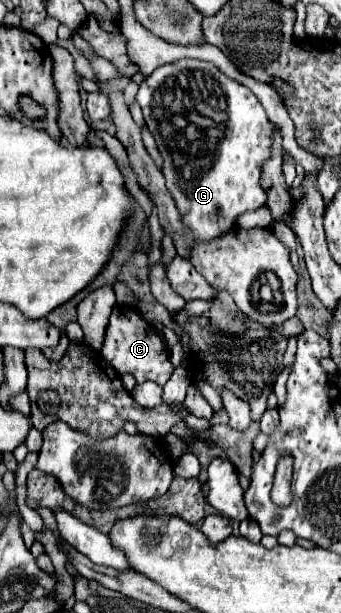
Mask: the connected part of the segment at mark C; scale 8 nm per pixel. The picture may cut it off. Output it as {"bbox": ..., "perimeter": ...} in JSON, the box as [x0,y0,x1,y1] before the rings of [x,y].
{"bbox":[101,306,173,386],"perimeter":[[[125,306],[113,308],[111,320],[107,326],[107,334],[105,334],[105,344],[101,348],[101,356],[117,372],[131,372],[135,376],[137,384],[151,380],[151,382],[163,386],[173,372],[173,364],[169,362],[167,346],[165,346],[163,338],[159,336],[157,328],[153,324],[149,324],[147,320],[143,320],[133,306],[131,308],[125,308]]]}

